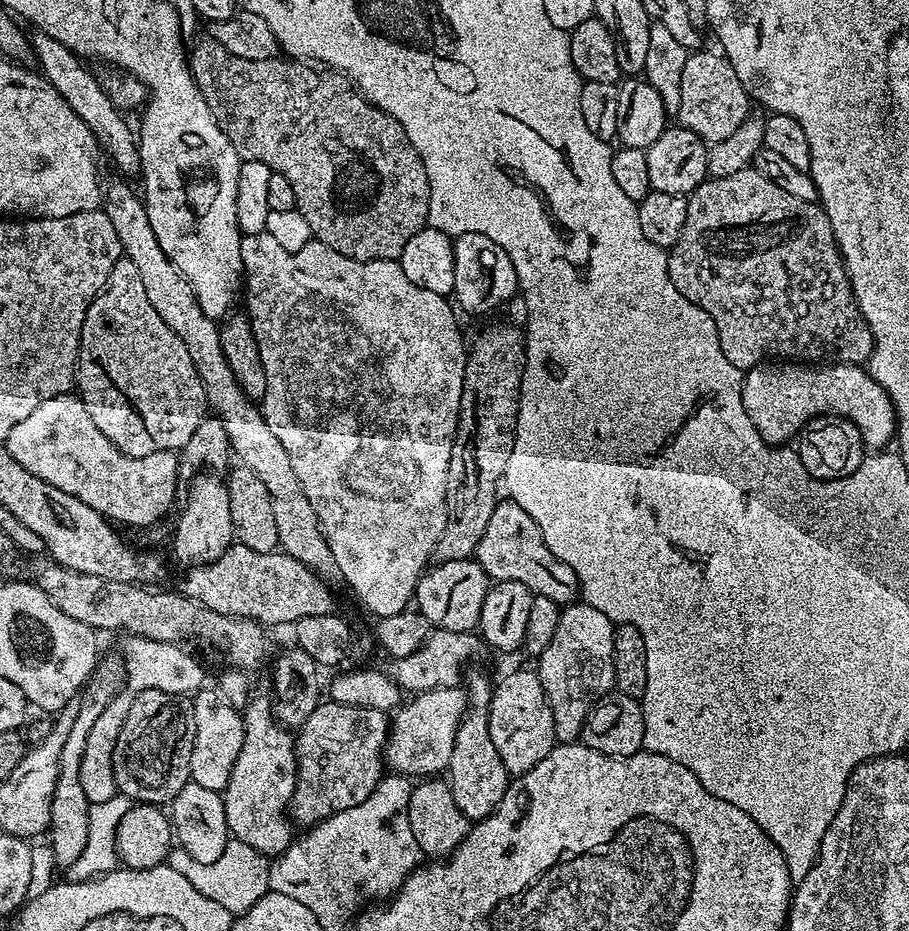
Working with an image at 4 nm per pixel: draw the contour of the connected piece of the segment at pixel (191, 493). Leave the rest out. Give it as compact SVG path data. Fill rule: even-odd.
M198 474L191 479L192 486L188 490L188 502L184 506L184 513L176 524L176 537L172 540L172 550L184 566L208 564L217 560L222 553L231 548L234 543L232 523L230 522L230 494L223 479L218 480L214 474Z

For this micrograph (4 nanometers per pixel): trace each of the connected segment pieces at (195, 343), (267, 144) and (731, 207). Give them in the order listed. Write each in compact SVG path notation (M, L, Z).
M116 178L116 181L109 188L107 185L102 192L102 210L106 214L106 218L110 218L114 230L118 230L118 242L122 242L124 247L123 255L130 262L134 262L134 267L138 269L138 274L142 278L142 287L146 290L146 298L150 298L150 306L154 306L154 310L158 310L162 322L166 322L166 326L170 326L170 330L174 330L174 334L178 334L178 338L182 338L182 346L186 346L186 354L190 354L190 358L194 362L194 370L198 370L198 378L202 378L207 407L211 411L213 408L216 411L213 412L215 419L220 420L226 426L231 451L235 455L237 452L240 455L239 463L243 467L254 470L254 474L258 474L258 479L262 481L262 486L266 486L266 490L270 490L270 502L274 509L274 522L278 525L280 548L290 558L302 562L302 566L317 572L323 580L335 581L339 577L340 568L337 566L334 554L320 528L318 514L314 514L314 506L310 506L310 498L306 498L306 490L302 490L302 486L298 482L298 474L294 474L294 466L290 463L290 454L286 454L282 442L278 442L278 438L274 438L270 426L266 426L263 411L258 407L257 401L251 400L238 386L238 378L234 378L234 370L230 370L230 366L222 354L220 329L217 323L204 313L190 282L180 273L178 266L174 266L174 262L170 262L170 258L166 258L162 246L158 246L158 238L154 238L154 230L150 227L150 218L146 218L144 201L137 193L136 196L132 193L132 188L128 184L131 183Z
M211 34L204 37L196 45L187 49L188 69L192 71L194 82L199 86L202 98L206 106L210 106L210 114L214 122L230 138L230 146L241 158L241 161L257 160L262 162L271 172L282 174L287 178L291 188L294 189L296 199L296 211L306 218L310 225L313 237L321 240L330 250L338 250L338 254L346 254L346 258L355 260L394 260L399 261L402 249L406 242L418 234L428 223L428 207L430 206L430 182L426 178L426 166L414 150L410 138L406 138L406 130L390 114L386 114L381 108L375 108L361 92L356 91L355 84L335 70L325 70L320 66L313 66L308 62L297 62L292 58L277 58L275 60L251 60L250 58L238 58L222 46L222 42L215 40Z
M753 166L736 171L735 174L726 174L724 178L717 176L706 178L688 195L686 206L686 226L682 226L682 234L678 234L678 242L668 252L668 277L670 282L689 300L694 302L710 318L714 318L714 326L718 334L718 342L722 346L722 354L734 366L741 370L752 368L755 364L765 362L831 362L833 364L859 364L867 365L872 353L872 335L870 328L864 320L858 320L859 310L854 310L855 298L850 298L852 286L846 286L848 271L840 251L836 245L834 232L830 220L826 218L824 209L819 203L803 201L786 193L781 187L776 186L768 177L764 177Z

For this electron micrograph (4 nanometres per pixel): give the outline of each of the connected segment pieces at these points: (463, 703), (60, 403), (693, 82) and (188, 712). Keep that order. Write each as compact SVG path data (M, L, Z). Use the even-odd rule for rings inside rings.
M460 686L435 688L409 700L391 717L386 764L393 773L403 777L432 778L447 769L450 754L454 754L454 738L469 709L468 693Z
M76 394L55 396L42 402L38 410L33 410L24 421L14 426L14 430L10 430L6 443L10 458L14 458L18 466L30 470L34 478L42 478L42 482L50 482L50 486L58 486L58 490L74 494L78 502L94 506L94 510L117 525L133 524L136 528L148 528L151 524L158 523L171 510L172 503L176 500L177 453L172 450L157 450L148 457L132 458L119 452L114 443L94 426L93 419Z
M693 51L686 58L686 67L682 69L682 102L678 102L678 110L674 113L679 127L692 130L709 145L722 142L742 126L742 122L750 115L750 97L738 82L738 74L734 74L734 66L719 51Z
M148 690L148 696L139 693L130 707L130 714L122 726L117 740L114 776L117 779L119 795L139 804L164 806L190 782L190 754L194 750L194 710L192 700L187 695L175 696L160 690Z

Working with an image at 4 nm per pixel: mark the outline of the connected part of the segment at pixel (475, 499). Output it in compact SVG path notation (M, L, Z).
M492 324L477 334L473 344L471 341L464 371L460 417L456 427L456 437L452 440L450 450L450 470L446 474L448 521L434 553L437 561L467 560L475 557L478 542L482 542L482 534L486 534L490 514L494 514L498 503L496 484L498 488L503 481L506 462L510 462L510 454L514 450L518 406L520 405L520 376L524 373L525 347L525 333L521 329L519 332L512 324Z

